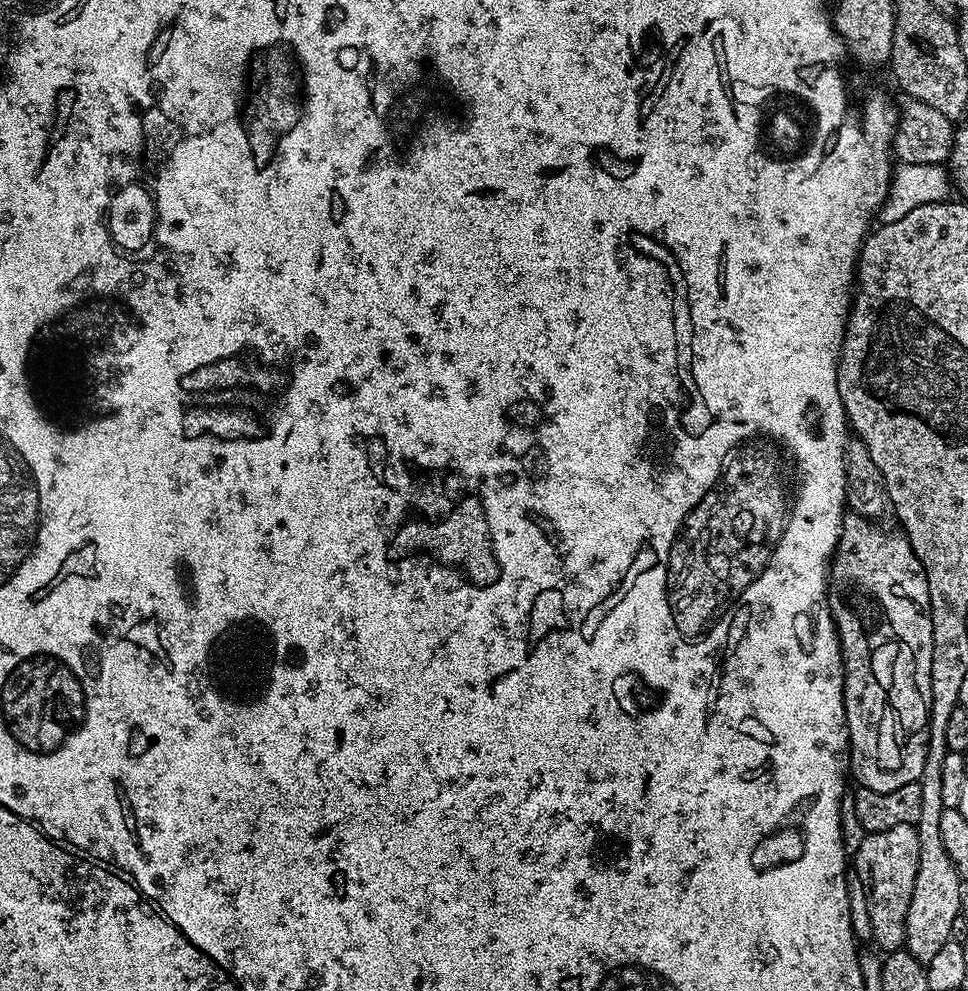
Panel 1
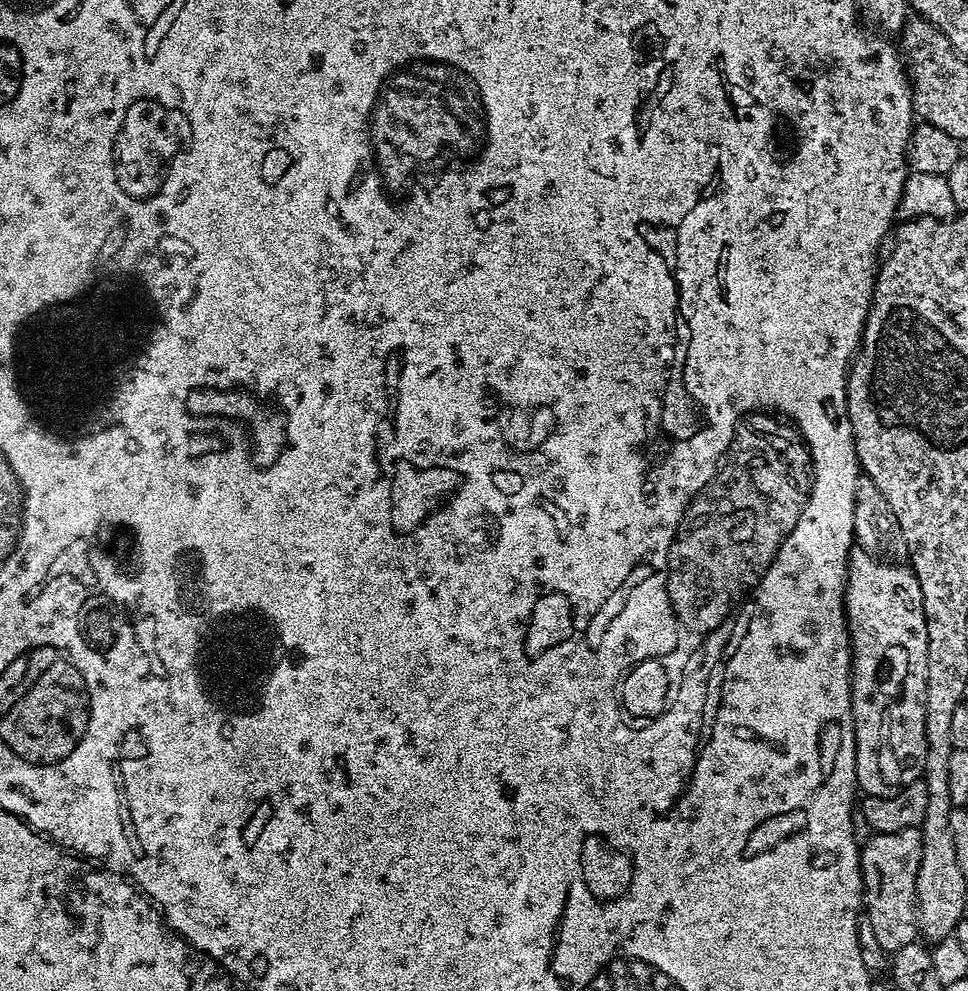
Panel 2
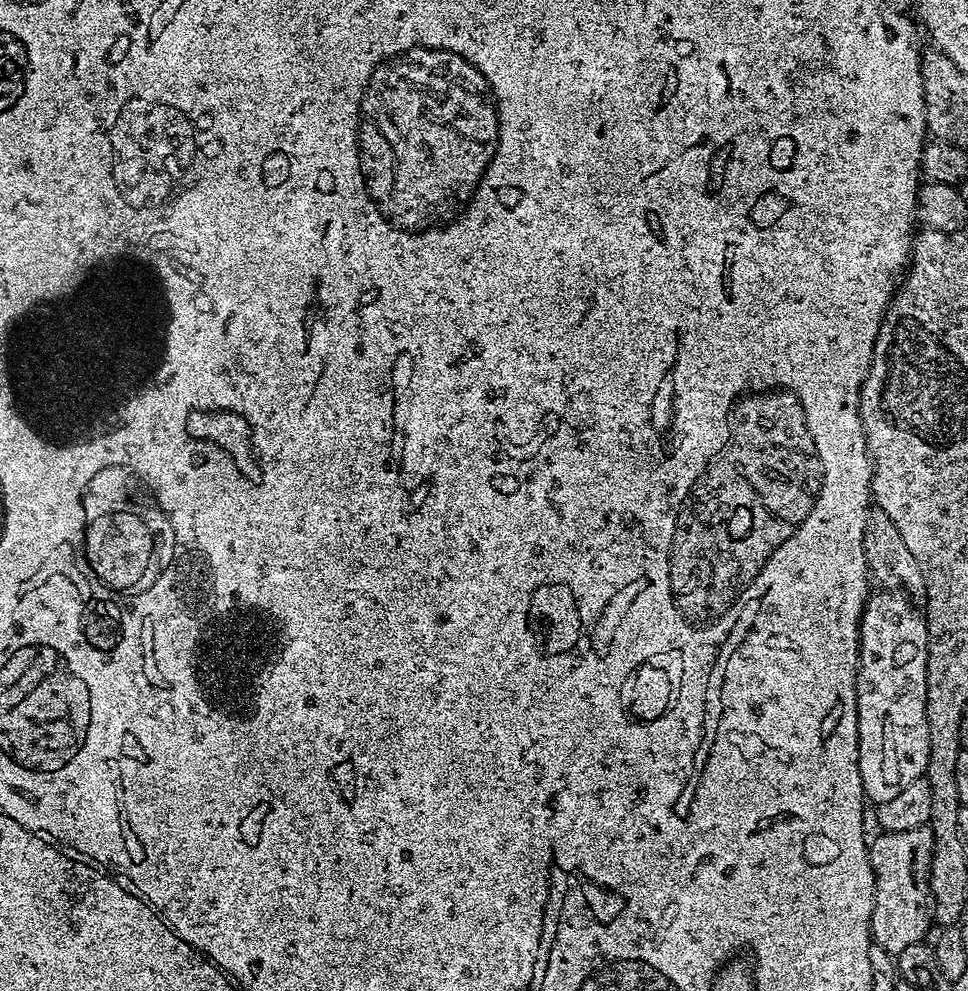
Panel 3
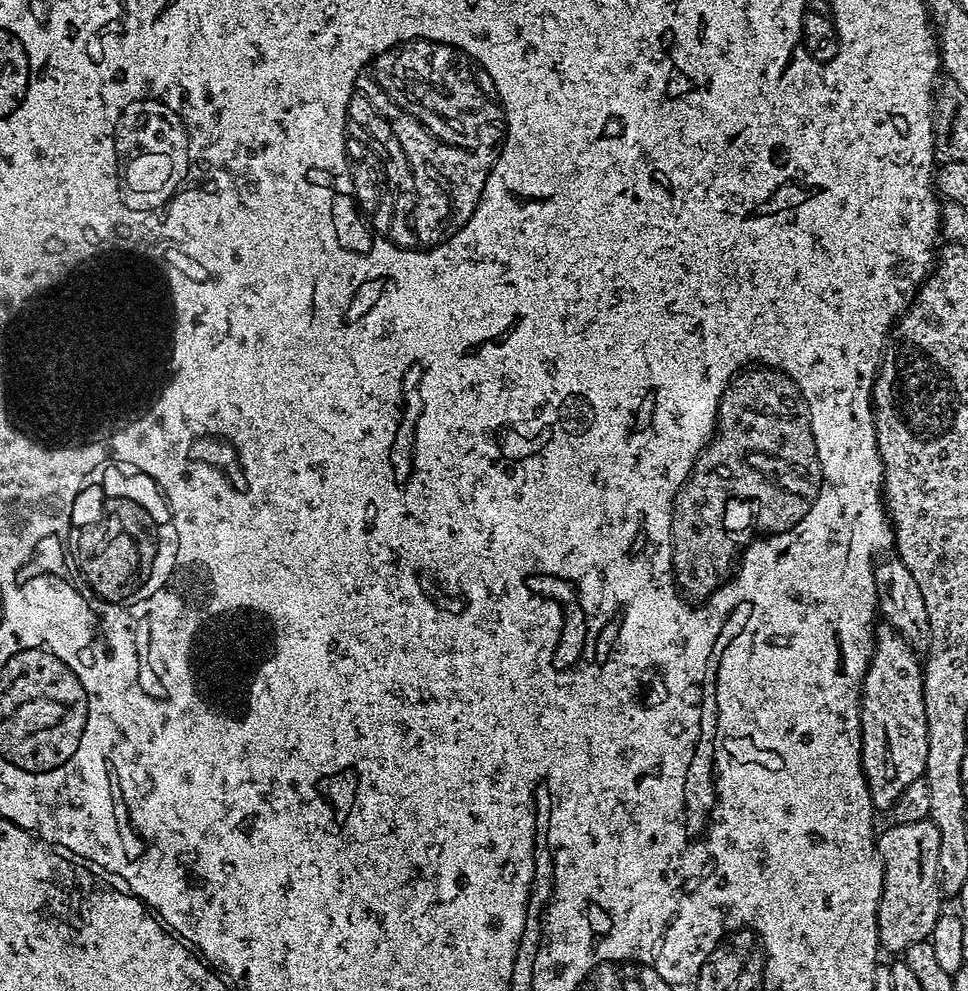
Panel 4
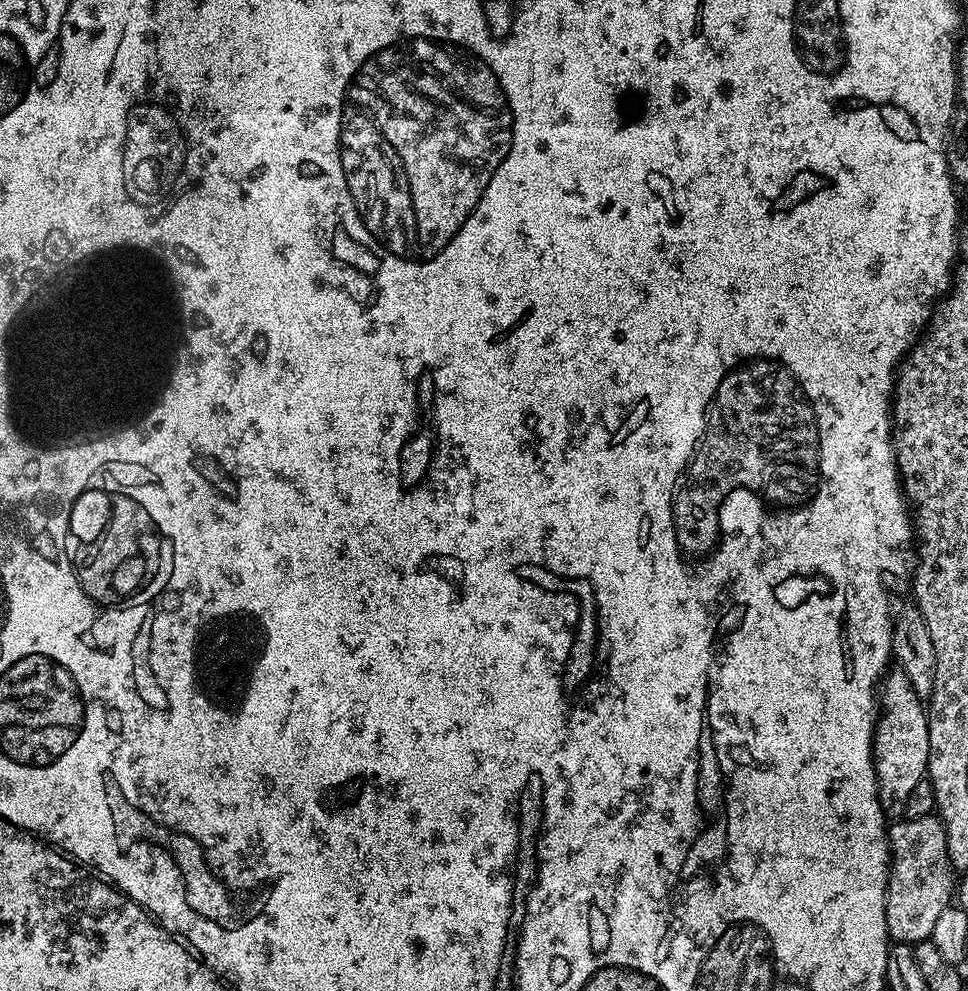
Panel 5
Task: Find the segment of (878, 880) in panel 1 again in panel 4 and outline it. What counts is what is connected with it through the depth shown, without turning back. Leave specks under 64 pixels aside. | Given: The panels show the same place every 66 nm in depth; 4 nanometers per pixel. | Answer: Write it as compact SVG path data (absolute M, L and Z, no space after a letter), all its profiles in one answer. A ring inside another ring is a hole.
M933 820L906 822L905 824L889 823L885 832L879 833L876 849L880 851L880 860L884 863L884 881L882 898L878 902L878 938L880 947L885 953L903 954L914 942L922 942L931 937L934 922L942 914L940 908L940 867L938 866L938 826Z

